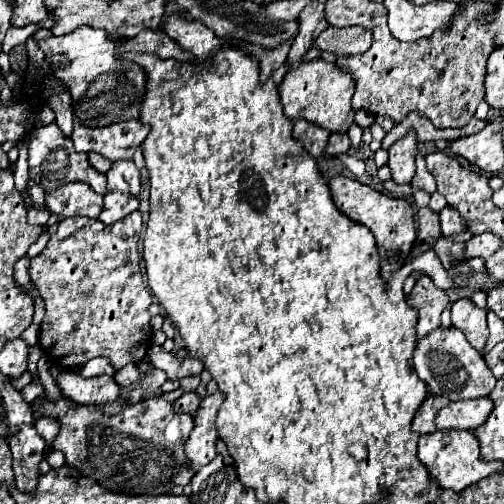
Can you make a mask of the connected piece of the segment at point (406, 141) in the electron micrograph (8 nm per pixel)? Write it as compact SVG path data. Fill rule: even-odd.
M408 132L404 138L400 138L398 142L394 142L388 152L390 152L390 160L388 166L392 170L392 178L398 184L410 184L416 172L414 166L414 156L418 150L418 138L414 132Z

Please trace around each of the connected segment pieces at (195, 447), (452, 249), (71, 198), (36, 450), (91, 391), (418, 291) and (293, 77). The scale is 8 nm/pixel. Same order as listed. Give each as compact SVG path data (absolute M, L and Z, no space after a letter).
M222 392L210 394L202 400L200 412L196 412L194 416L194 430L188 436L188 446L184 446L184 450L188 452L188 460L196 470L200 470L216 456L216 442L220 440L216 430L216 414L222 402Z
M438 238L432 246L442 266L448 270L452 280L462 288L480 288L488 282L488 272L484 260L466 258L466 242L454 242L452 238Z
M70 182L62 188L56 188L46 194L46 206L62 216L86 216L98 218L104 208L104 196L92 192L90 184L86 182Z
M24 424L14 436L10 436L8 446L12 452L12 468L16 478L16 488L20 492L30 492L36 488L40 476L38 464L44 460L44 438L36 432L32 424Z
M62 372L58 378L58 388L62 394L78 404L106 404L120 398L122 388L114 382L112 376L84 378L76 372Z
M424 274L408 296L408 304L418 310L418 338L422 338L440 326L440 314L448 304L448 294L436 288L430 276Z
M320 58L312 62L302 62L298 68L292 68L280 88L280 100L284 106L284 114L290 120L304 118L312 124L318 124L330 132L348 132L350 124L354 122L354 112L352 112L352 94L356 88L356 80L352 74L342 72L336 62L324 62Z

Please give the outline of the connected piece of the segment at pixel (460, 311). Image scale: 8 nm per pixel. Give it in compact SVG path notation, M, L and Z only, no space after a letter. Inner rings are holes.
M456 300L452 306L452 324L460 328L470 346L476 348L480 354L484 352L488 340L488 326L486 326L486 310L478 308L470 300Z

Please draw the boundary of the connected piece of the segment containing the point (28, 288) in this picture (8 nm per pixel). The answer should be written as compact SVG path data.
M28 256L20 258L16 262L16 266L14 266L14 280L16 280L16 286L20 286L24 292L28 292L32 298L36 298L38 296L38 288L34 286L28 268L30 268L30 258Z

